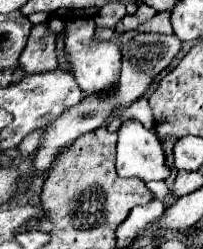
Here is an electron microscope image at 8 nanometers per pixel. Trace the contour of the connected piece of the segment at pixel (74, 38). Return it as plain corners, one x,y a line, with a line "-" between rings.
77,18
77,20
67,20
65,24
65,60
71,66
71,72
79,84
79,88
85,94
95,94
101,90
109,90
117,82
117,70
121,70
121,50
119,44
113,40
99,40
95,36
95,22
93,18

